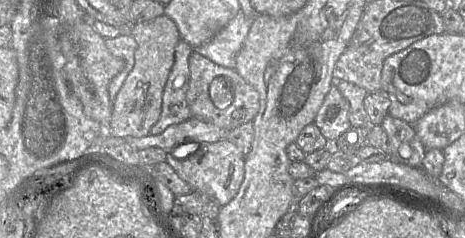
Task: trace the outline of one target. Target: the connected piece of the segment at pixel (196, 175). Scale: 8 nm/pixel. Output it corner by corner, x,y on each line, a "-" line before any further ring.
227,138
213,143
200,143
195,151
184,158
177,158
172,151
168,152
165,161
191,186
192,190
209,195
220,207
235,197
244,179
245,155

